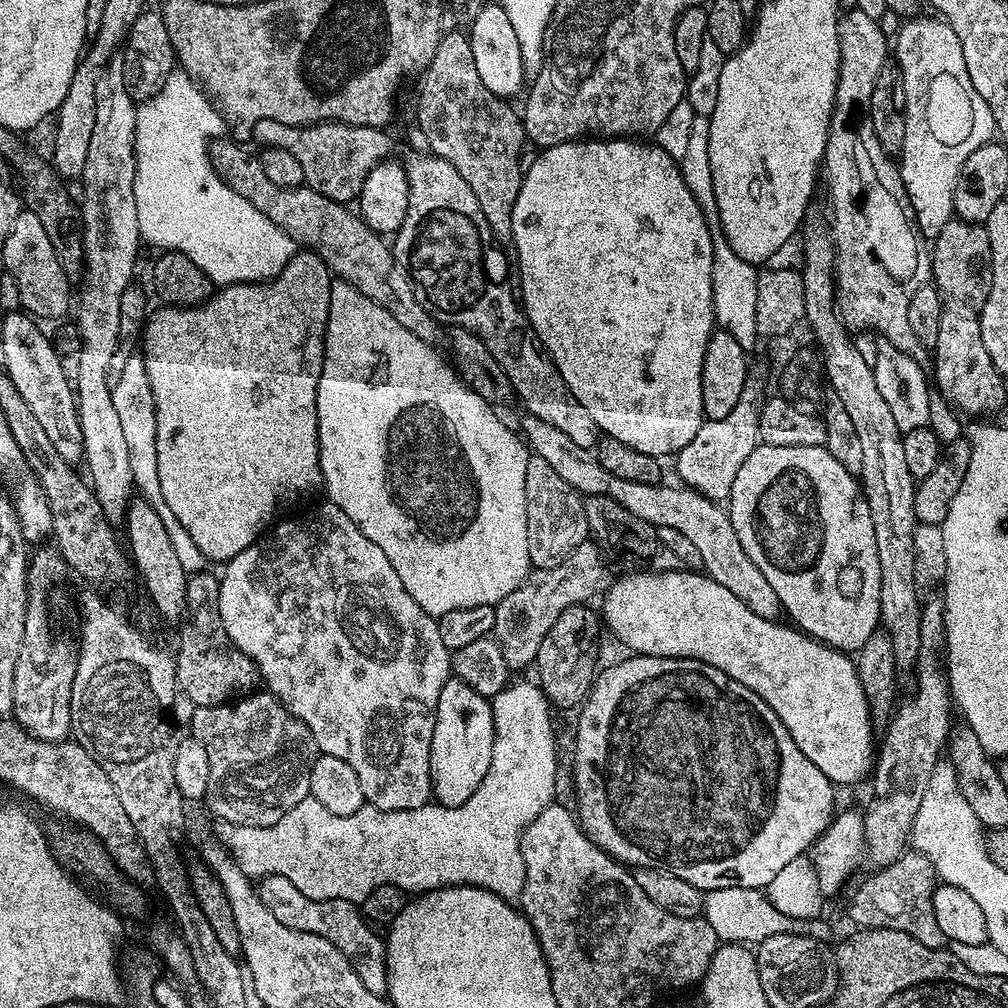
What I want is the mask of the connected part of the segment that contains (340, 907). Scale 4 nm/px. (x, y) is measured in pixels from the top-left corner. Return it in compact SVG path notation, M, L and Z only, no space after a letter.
M268 875L259 881L258 891L262 902L282 922L294 930L313 932L326 938L339 952L352 963L352 969L362 978L366 990L384 996L388 991L388 953L381 933L364 918L363 911L351 900L315 900L306 898L294 882L285 876Z

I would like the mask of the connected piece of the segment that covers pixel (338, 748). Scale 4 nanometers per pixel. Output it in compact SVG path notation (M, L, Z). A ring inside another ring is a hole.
M324 502L321 508L316 508L313 512L306 513L305 516L296 516L293 520L283 520L284 519L281 519L267 534L256 539L246 550L242 550L242 554L238 554L233 560L229 560L223 565L224 576L222 572L222 575L219 577L220 613L222 614L222 622L226 626L226 634L230 634L230 638L236 643L238 650L245 652L250 659L256 663L256 668L260 671L261 681L266 685L267 691L271 692L272 695L283 704L291 716L297 716L310 730L310 734L314 734L314 742L316 743L317 749L325 756L342 758L346 762L350 762L350 766L354 769L354 774L358 774L358 782L362 785L364 799L371 807L377 808L378 810L386 810L387 812L390 810L414 810L415 808L420 808L432 800L432 783L430 782L430 738L434 738L434 722L436 721L438 694L442 694L442 686L450 678L450 649L446 646L442 646L442 637L438 635L438 626L436 625L437 617L430 616L426 610L422 610L422 606L418 606L418 602L414 602L414 598L410 598L410 594L402 586L402 578L398 578L394 566L390 566L390 558L386 558L386 554L382 554L382 550L378 546L374 546L374 542L370 542L370 538L366 538L366 534L362 534L362 530L359 526L357 526L338 505L331 502Z

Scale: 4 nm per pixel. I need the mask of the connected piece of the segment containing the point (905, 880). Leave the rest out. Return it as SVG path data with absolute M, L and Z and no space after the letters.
M906 850L892 864L885 864L856 888L848 912L857 929L889 928L910 934L922 946L944 948L946 941L932 909L932 892L936 889L936 870L926 857L915 850Z

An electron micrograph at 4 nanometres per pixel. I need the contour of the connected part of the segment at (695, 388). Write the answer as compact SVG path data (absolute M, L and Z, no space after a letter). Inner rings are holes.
M588 138L583 142L569 142L543 149L529 168L527 165L520 182L518 202L514 202L511 247L516 248L516 260L520 263L518 296L524 314L536 331L536 339L552 357L552 364L566 382L568 392L574 394L582 406L586 406L590 418L594 418L607 439L626 442L626 446L634 446L634 450L642 450L642 454L665 458L681 452L694 434L698 434L706 419L702 406L702 362L708 339L714 331L711 294L714 254L706 218L682 178L679 163L674 156L672 160L670 153L644 143L648 142L637 142L632 138Z

